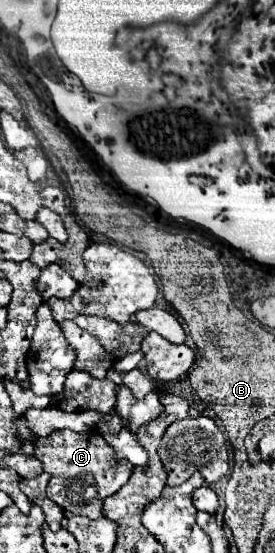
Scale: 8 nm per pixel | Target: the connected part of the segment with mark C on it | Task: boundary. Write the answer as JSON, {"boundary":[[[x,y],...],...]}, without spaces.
{"boundary":[[[71,429],[53,431],[49,437],[37,441],[35,457],[43,463],[43,471],[51,475],[47,495],[63,511],[71,515],[87,515],[91,519],[103,517],[103,501],[117,493],[131,475],[131,467],[113,463],[113,449],[97,433],[75,433]]]}

